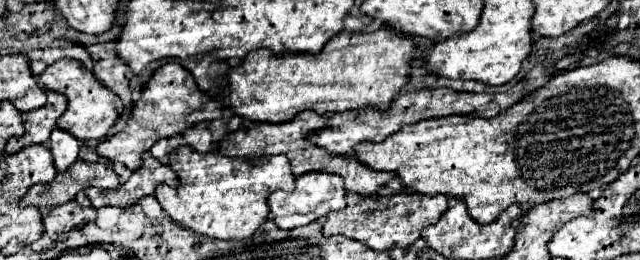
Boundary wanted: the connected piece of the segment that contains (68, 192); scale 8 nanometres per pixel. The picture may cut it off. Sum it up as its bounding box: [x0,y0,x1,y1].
[21,160,119,206]

